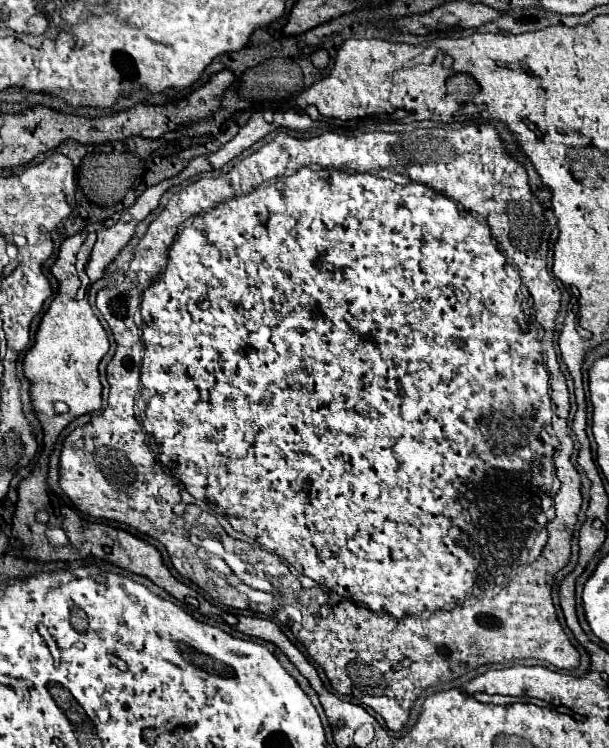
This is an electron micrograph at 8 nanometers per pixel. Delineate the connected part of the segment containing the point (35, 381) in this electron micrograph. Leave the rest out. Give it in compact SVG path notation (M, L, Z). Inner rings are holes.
M86 228L62 242L58 260L52 266L52 274L60 282L60 292L52 300L48 312L44 314L38 326L34 346L24 356L24 376L30 380L30 402L34 412L38 414L44 432L42 440L46 448L54 448L58 434L70 420L100 410L102 406L102 384L98 378L98 364L108 352L110 342L102 324L94 316L88 300L76 300L76 290L80 288L80 278L76 272L76 254L84 244L88 232L90 230ZM56 400L66 402L68 412L60 416L54 414L52 404Z

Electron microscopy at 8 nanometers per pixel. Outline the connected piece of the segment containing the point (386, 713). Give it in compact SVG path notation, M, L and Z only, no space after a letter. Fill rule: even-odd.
M470 124L470 126L464 126L464 128L460 128L460 130L452 130L452 128L426 128L426 130L414 130L414 132L404 132L404 134L400 134L400 132L392 132L392 134L386 134L386 132L370 132L370 134L362 134L362 136L356 136L356 138L352 138L352 136L340 136L340 134L334 134L334 132L324 132L324 134L314 136L314 138L292 138L292 136L286 134L286 132L280 132L272 142L264 144L260 150L256 150L254 154L246 156L246 158L240 160L236 166L232 166L232 170L230 170L228 174L222 174L222 176L218 176L218 178L202 178L202 180L198 180L198 182L194 182L194 184L190 184L190 186L186 186L182 192L174 194L174 196L170 198L170 202L166 204L166 208L150 222L146 236L144 236L144 238L140 240L140 244L136 246L134 258L132 258L130 268L128 268L128 274L130 274L130 276L126 276L124 282L120 282L120 284L116 284L116 286L110 286L110 288L102 288L102 290L98 292L98 296L96 296L96 308L100 310L100 314L102 314L104 320L108 322L108 326L110 326L110 330L112 330L112 334L114 334L114 340L116 340L116 344L118 344L118 346L116 346L116 354L112 356L112 360L110 360L108 366L106 366L106 378L108 378L108 382L110 382L108 406L104 408L104 412L102 412L100 416L94 416L86 426L76 428L76 430L66 438L64 448L62 448L62 454L60 454L60 486L62 486L62 490L64 490L66 496L76 504L76 508L78 508L80 512L84 512L84 514L88 514L88 516L94 516L94 518L106 518L106 520L124 522L124 524L128 524L130 528L136 528L138 532L142 532L142 534L146 534L146 536L158 540L160 544L164 544L164 548L168 550L168 556L170 556L174 568L176 568L182 576L186 576L188 580L192 580L194 584L198 584L202 590L206 590L216 602L220 602L220 604L224 604L224 606L246 608L250 602L248 602L246 596L236 594L236 592L228 586L226 578L224 578L218 570L214 570L214 564L212 564L212 562L214 562L214 554L223 558L231 570L246 570L250 574L268 580L272 586L276 586L278 594L272 592L272 596L274 596L276 600L272 600L272 602L268 602L268 604L258 604L258 612L268 614L268 616L274 616L274 618L278 618L282 624L288 624L290 630L292 630L292 634L304 644L304 648L306 648L308 654L314 658L314 662L326 672L326 676L328 676L332 688L334 688L336 692L344 694L344 696L356 698L358 704L372 708L376 714L380 714L380 716L386 720L386 726L388 726L390 730L394 730L394 732L398 732L398 730L406 724L408 714L410 714L410 710L412 710L412 706L414 706L414 700L416 700L426 688L430 688L430 686L434 686L434 684L438 684L438 682L452 682L452 680L464 676L466 670L476 670L478 666L484 666L484 664L506 664L506 662L524 660L524 658L544 660L544 662L550 662L552 666L562 668L562 670L574 670L574 668L578 668L578 664L580 664L580 654L578 654L578 650L570 644L566 632L562 630L562 626L560 626L560 622L558 622L558 618L556 618L554 602L552 602L552 584L554 584L554 576L558 574L558 570L562 570L562 568L568 564L568 558L570 558L570 538L572 538L574 526L576 526L576 522L578 522L578 512L580 512L580 506L582 506L582 494L580 494L582 480L580 480L578 470L576 470L574 464L570 462L570 457L574 452L574 444L567 428L567 418L571 405L556 406L556 402L553 402L550 397L552 389L550 387L550 374L546 367L544 346L546 346L546 348L552 346L554 322L556 322L556 316L558 316L558 312L560 312L560 288L554 284L554 280L552 280L552 276L548 274L548 268L546 268L548 240L550 240L550 228L548 228L548 224L546 224L546 218L544 218L544 212L542 212L540 202L538 202L538 200L534 198L534 194L530 192L526 168L524 168L518 160L514 160L514 158L510 156L510 152L504 148L504 144L502 144L502 140L500 140L500 136L498 136L498 132L496 132L496 128L494 128L492 124ZM414 166L420 166L420 184L426 184L426 186L420 186L420 184L416 184L416 182L412 182L412 184L408 184L408 186L400 186L400 184L394 184L392 180L376 178L376 176L372 176L372 174L352 174L352 170L354 170L354 172L374 172L374 170L380 170L380 168L394 168L394 172L402 172L402 170L408 170L408 168L414 168ZM138 310L142 312L142 320L144 320L144 326L139 328L141 340L140 334L138 334L138 328L136 328L136 324L134 324L134 314L136 314ZM134 402L136 402L136 406L138 406L138 416L140 416L140 422L142 422L142 424L134 418ZM152 452L156 454L156 458L162 462L162 466L164 466L172 476L162 472L162 466L160 466L160 462L154 458ZM174 478L186 488L186 492L190 492L196 500L204 502L204 504L208 506L208 511L202 510L194 504L188 504L186 505L183 515L184 518L178 518L178 516L172 512L172 508L174 508L174 504L180 502L180 490L182 490L182 488L180 488L180 484L178 484ZM553 506L556 508L556 518L550 520L550 524L548 524L548 538L546 538L546 542L544 542L542 546L534 546L532 542L528 542L528 540L534 540L534 538L528 536L528 532L524 532L524 530L540 530L540 532L542 532L542 530L546 528L546 522L548 522L546 512ZM212 514L226 516L226 520L230 522L230 526L232 526L236 532L240 532L240 534L244 534L244 536L256 540L256 542L262 544L264 548L276 552L276 554L278 554L280 558L284 558L296 572L300 572L300 574L312 578L318 585L310 589L303 588L296 576L288 570L286 562L280 560L276 554L272 554L272 552L268 552L268 550L262 550L262 558L260 558L260 562L258 562L258 570L250 570L252 566L248 561L242 560L238 554L240 553L238 552L238 542L244 541L230 537ZM186 520L197 520L201 522L201 526L191 526L191 534L195 534L198 537L191 535L188 538ZM492 530L510 530L510 534L516 532L516 538L500 538L500 536L494 538L494 536L492 536ZM504 582L508 582L508 586L506 586L498 596L494 596L494 598L482 598L482 600L476 600L476 602L469 602L469 600L474 600L474 598L480 598L486 590L492 592L492 590L502 588ZM321 586L324 586L324 590L328 590L328 592L336 592L336 594L342 596L342 598L352 598L356 604L366 604L368 610L366 610L366 608L360 608L360 606L356 606L356 604L352 604L352 602L348 602L348 600L346 600L346 602L340 602L340 604L346 604L346 608L330 610L330 596L322 590ZM284 606L296 606L296 616L288 616L288 614L284 612ZM424 610L426 610L426 612L432 612L432 616L430 616L430 618L420 618L418 614L422 614Z

